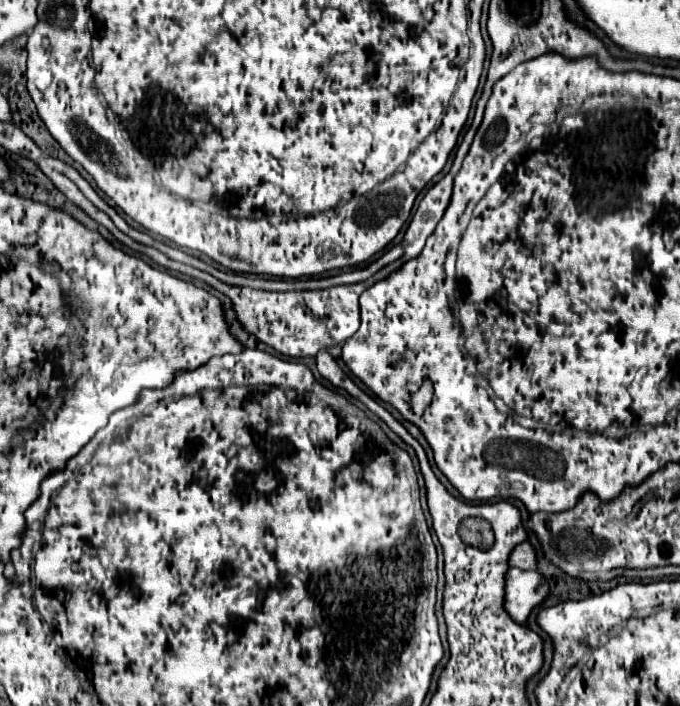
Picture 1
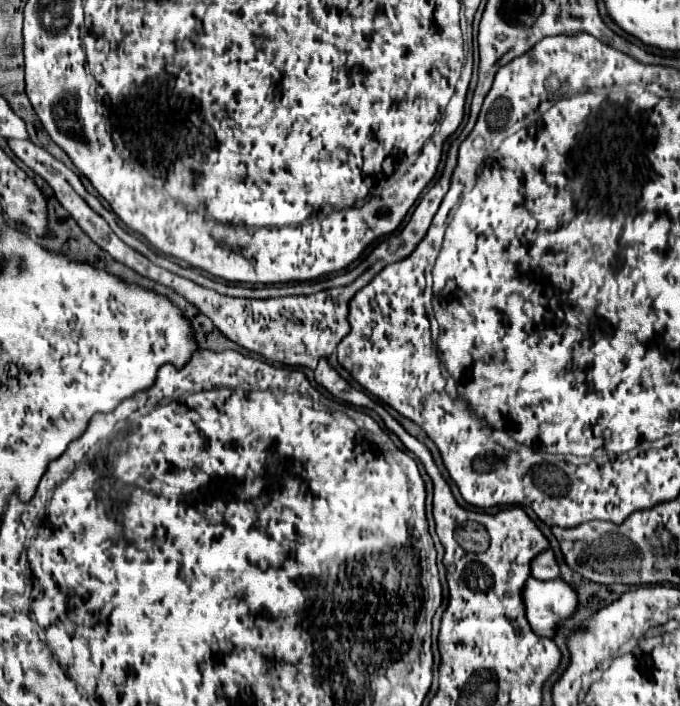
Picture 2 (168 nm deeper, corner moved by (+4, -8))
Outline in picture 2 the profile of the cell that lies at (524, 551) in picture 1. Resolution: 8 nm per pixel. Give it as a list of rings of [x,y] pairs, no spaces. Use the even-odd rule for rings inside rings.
[[[551,549],[541,551],[539,557],[533,557],[531,577],[535,577],[535,579],[557,579],[559,577],[559,565],[557,565]]]

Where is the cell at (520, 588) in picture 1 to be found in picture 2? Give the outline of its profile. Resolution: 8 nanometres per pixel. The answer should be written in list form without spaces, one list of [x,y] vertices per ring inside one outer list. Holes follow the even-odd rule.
[[[527,579],[521,599],[533,633],[541,637],[553,637],[555,627],[577,609],[577,593],[561,579]]]

